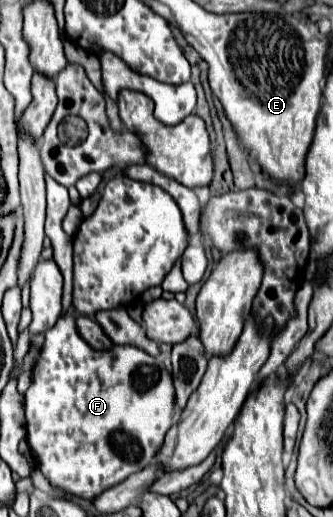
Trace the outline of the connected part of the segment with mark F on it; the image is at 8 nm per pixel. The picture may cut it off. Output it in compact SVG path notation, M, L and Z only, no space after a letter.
M70 307L58 321L54 327L50 327L44 333L46 341L44 347L40 351L40 357L34 365L32 371L32 385L24 395L24 407L26 407L26 431L28 431L28 445L30 445L30 453L36 461L36 467L42 471L42 475L48 479L48 483L56 489L62 489L64 493L72 495L72 497L80 497L80 499L88 499L92 501L98 493L122 483L128 475L148 467L154 461L156 451L160 449L166 431L172 425L172 415L174 415L174 385L172 385L172 377L168 375L168 371L164 369L164 363L156 357L150 357L148 353L144 353L138 347L132 345L114 345L110 351L94 351L90 349L90 345L86 345L86 341L80 337L78 329L76 329L76 309Z

